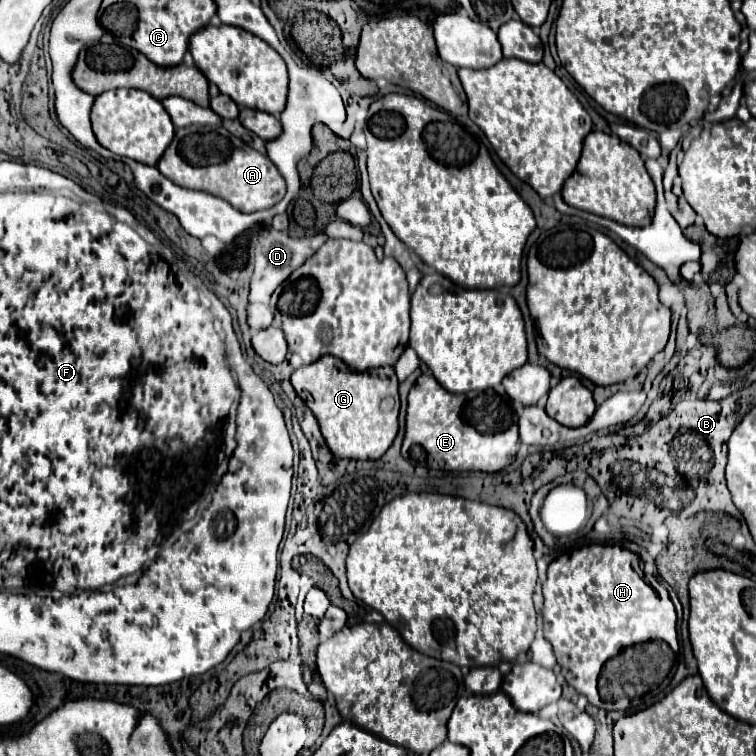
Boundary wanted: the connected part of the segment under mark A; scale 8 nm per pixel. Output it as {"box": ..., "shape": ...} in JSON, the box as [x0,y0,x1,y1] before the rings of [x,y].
{"box":[157,125,285,213],"shape":[[[193,125],[177,129],[171,145],[159,159],[157,169],[173,183],[187,189],[203,189],[205,193],[229,201],[243,213],[269,209],[285,197],[285,181],[277,167],[265,155],[249,149],[221,125]]]}

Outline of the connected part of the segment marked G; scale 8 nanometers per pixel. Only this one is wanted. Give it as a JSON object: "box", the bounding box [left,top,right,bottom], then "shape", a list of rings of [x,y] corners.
{"box":[291,355,399,459],"shape":[[[325,355],[311,365],[299,367],[291,375],[291,385],[297,395],[305,401],[305,405],[313,411],[319,421],[321,433],[327,441],[327,447],[335,457],[347,459],[379,459],[393,443],[397,435],[397,415],[399,415],[399,393],[397,393],[397,377],[393,369],[391,375],[379,377],[375,371],[357,371],[343,363],[333,355]]]}

